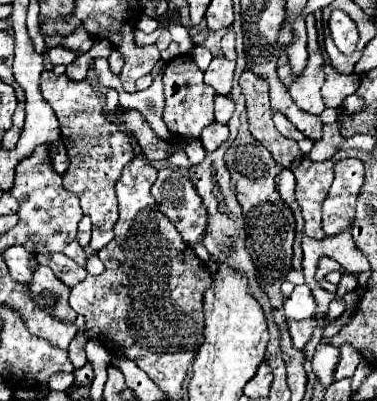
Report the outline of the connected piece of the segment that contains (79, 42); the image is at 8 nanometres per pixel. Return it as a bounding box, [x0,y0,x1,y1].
[45,27,93,53]

